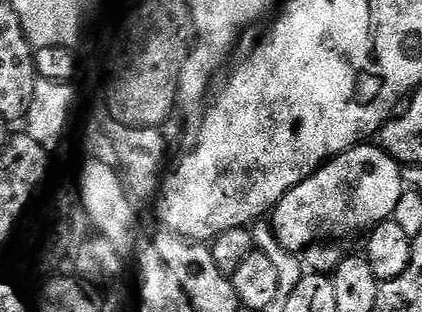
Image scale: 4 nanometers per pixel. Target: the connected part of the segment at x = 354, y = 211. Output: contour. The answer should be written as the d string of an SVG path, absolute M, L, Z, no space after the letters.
M365 143L339 153L289 191L276 204L270 222L283 245L300 255L312 245L340 243L351 233L364 235L383 221L393 220L405 192L404 169L400 162L379 144Z

